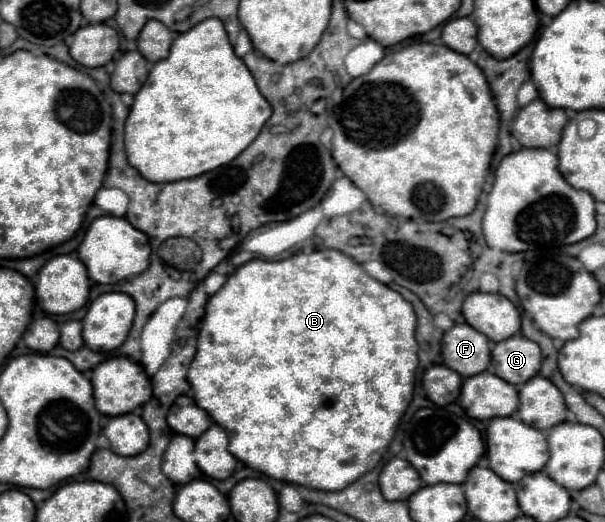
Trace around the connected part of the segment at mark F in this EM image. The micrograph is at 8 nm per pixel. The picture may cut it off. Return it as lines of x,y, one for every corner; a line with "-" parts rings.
454,324
444,332
442,358
462,378
480,374
490,364
490,340
468,324

